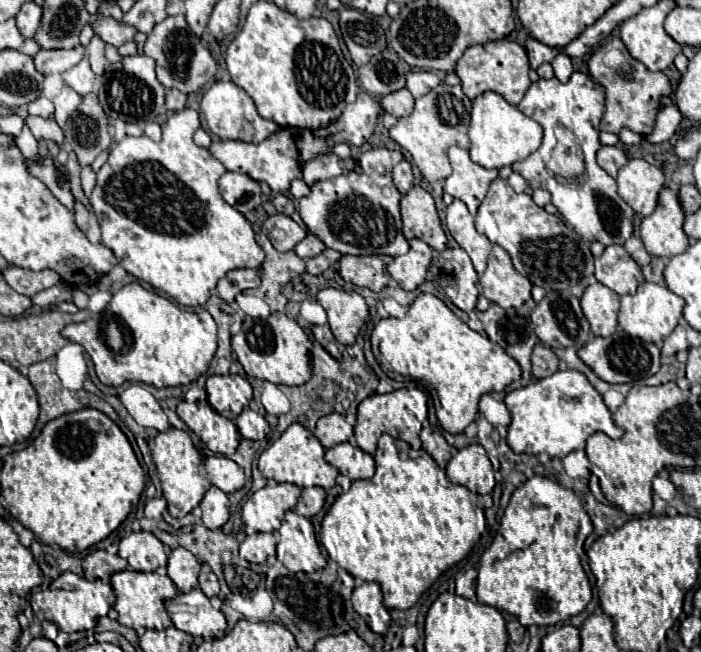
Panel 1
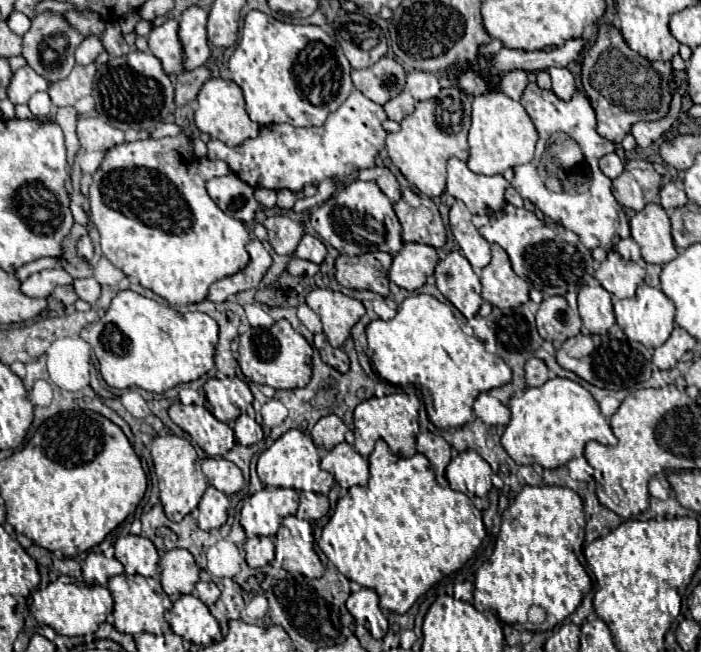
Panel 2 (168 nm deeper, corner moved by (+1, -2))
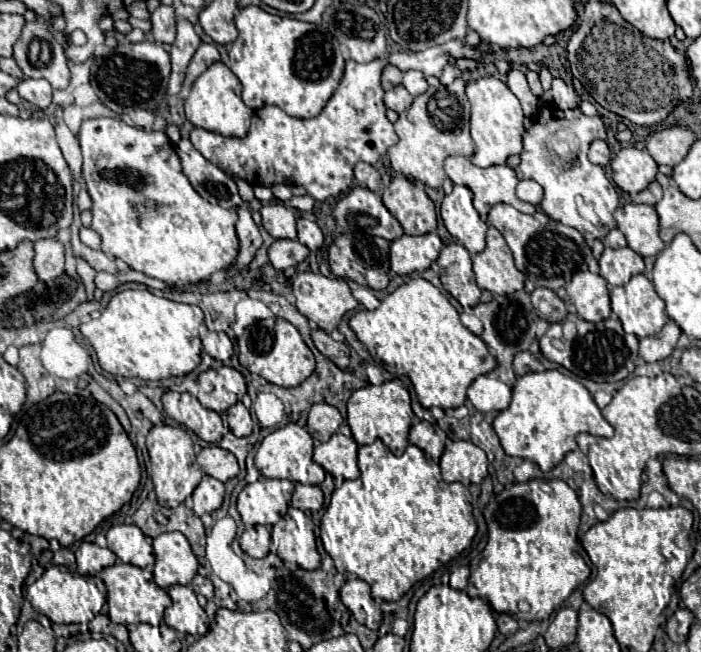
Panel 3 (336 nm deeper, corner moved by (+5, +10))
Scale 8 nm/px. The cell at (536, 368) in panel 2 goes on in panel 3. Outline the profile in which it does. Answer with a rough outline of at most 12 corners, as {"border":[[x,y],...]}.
{"border":[[530,352],[514,358],[516,376],[542,372],[544,366]]}

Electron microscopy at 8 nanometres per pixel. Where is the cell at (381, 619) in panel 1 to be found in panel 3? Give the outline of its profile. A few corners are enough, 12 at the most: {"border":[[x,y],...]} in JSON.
{"border":[[348,578],[340,600],[360,624],[378,630],[382,612],[370,584]]}

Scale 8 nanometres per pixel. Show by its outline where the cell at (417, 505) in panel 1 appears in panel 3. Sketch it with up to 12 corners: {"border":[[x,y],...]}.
{"border":[[414,444],[360,446],[320,538],[400,600],[468,548],[467,488]]}

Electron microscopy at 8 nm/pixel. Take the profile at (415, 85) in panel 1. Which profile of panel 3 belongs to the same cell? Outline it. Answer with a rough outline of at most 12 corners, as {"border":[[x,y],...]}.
{"border":[[406,70],[402,84],[412,96],[426,92],[426,76]]}

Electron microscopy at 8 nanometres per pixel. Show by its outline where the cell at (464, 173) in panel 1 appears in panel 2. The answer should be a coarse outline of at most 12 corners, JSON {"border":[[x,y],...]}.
{"border":[[448,160],[448,194],[472,214],[506,206],[504,176],[474,174]]}

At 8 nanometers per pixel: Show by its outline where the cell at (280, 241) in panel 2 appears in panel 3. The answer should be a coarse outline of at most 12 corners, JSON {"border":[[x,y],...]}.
{"border":[[280,202],[260,208],[272,238],[296,240],[296,210]]}

